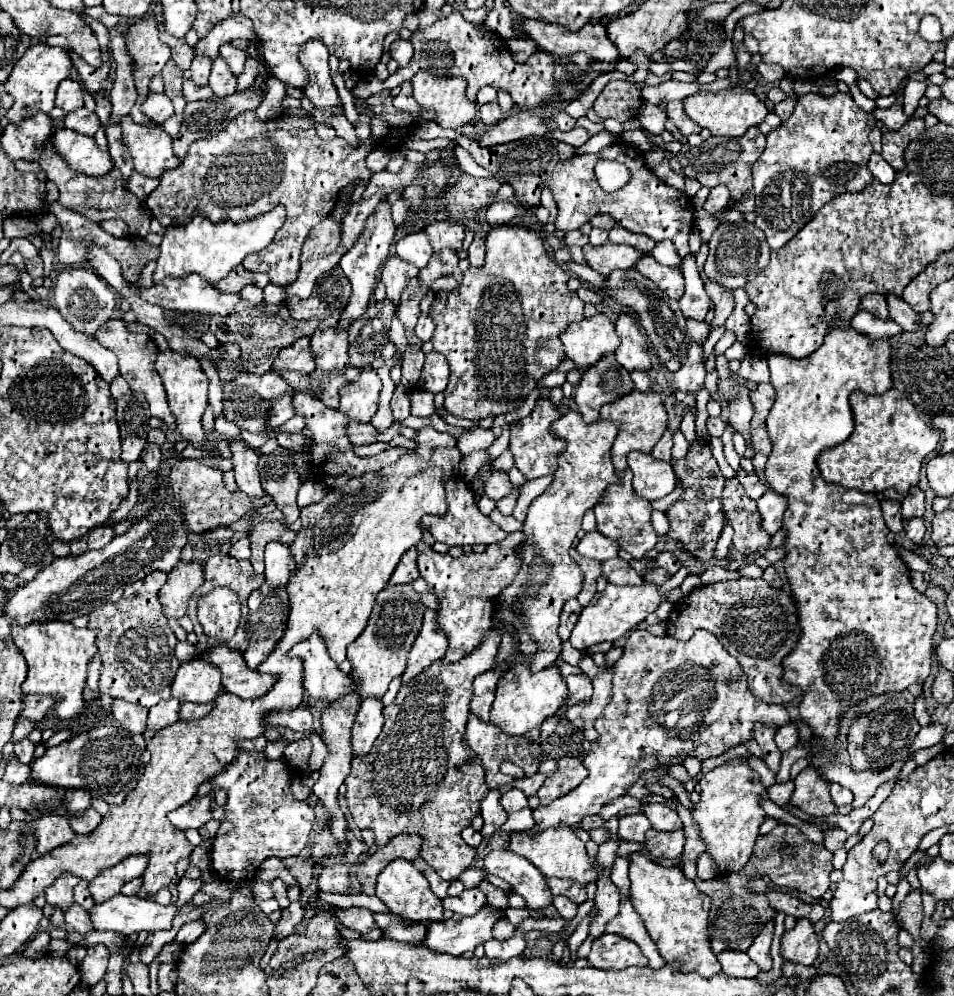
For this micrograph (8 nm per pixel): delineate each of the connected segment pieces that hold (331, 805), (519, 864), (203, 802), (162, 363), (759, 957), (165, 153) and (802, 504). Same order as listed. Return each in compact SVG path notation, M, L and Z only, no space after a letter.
M354 684L350 686L350 692L344 696L344 698L340 698L338 702L332 702L332 704L328 704L322 712L320 712L320 722L322 722L322 730L320 730L320 738L322 738L322 742L328 746L328 756L324 758L324 764L322 764L322 768L320 768L320 780L314 784L314 796L328 808L328 812L330 812L330 820L328 820L328 824L330 824L330 828L332 828L332 834L334 834L334 838L344 838L346 836L346 818L344 818L344 814L340 812L340 808L338 808L338 788L340 788L340 784L344 782L344 778L346 778L346 774L350 772L350 762L352 762L352 758L350 758L350 730L352 730L352 726L354 726L354 714L358 712L358 706L360 706L360 702L358 702L358 690L354 690Z
M498 848L488 852L484 856L484 868L490 874L510 882L514 892L520 894L532 910L552 904L552 894L546 886L542 872L538 868L534 870L532 862L526 862L526 858L514 854L512 850Z
M210 794L202 796L202 798L196 796L186 806L172 810L168 814L168 820L180 830L202 828L204 824L208 824L212 820L212 804L214 804L214 798Z
M166 350L158 354L156 370L164 382L164 388L168 392L168 404L172 414L176 416L176 430L180 436L194 446L204 446L204 430L202 430L202 414L208 406L208 378L200 368L200 362L192 354L178 354L176 350Z
M768 922L766 928L756 936L752 946L748 948L748 956L760 966L762 972L772 968L772 956L770 956L770 942L772 942L772 932L774 932L774 922Z
M130 116L122 118L120 126L122 142L134 160L134 170L140 174L148 178L160 178L164 170L180 164L172 150L172 138L162 126L158 126L158 130L146 130L146 126L138 126Z
M834 328L830 332L826 332L826 338L822 342L822 346L806 356L806 358L800 358L800 360L792 360L788 358L786 354L770 354L768 356L768 364L770 364L770 382L772 386L776 388L776 402L768 414L768 420L766 420L766 428L768 428L768 434L774 442L772 446L772 452L768 456L768 462L766 462L766 480L768 480L768 486L780 494L784 494L788 498L788 510L784 514L784 530L788 532L788 538L786 538L786 544L784 548L788 550L786 558L784 558L784 568L786 568L786 574L788 574L788 580L790 580L790 586L792 586L792 598L796 600L796 606L798 606L798 618L800 618L800 626L802 626L802 636L796 644L796 648L790 652L790 656L784 658L784 680L802 688L804 690L804 696L802 696L802 704L800 704L800 716L808 722L808 726L814 730L814 734L818 738L822 738L824 742L834 742L836 740L836 732L838 732L838 720L840 720L840 714L850 706L850 704L858 704L858 702L864 702L868 700L870 696L876 696L876 694L886 694L886 692L902 692L906 690L910 684L924 684L924 680L928 678L930 674L930 662L932 662L932 636L934 636L934 630L936 630L936 606L930 602L930 598L926 598L924 594L916 592L910 584L910 570L908 566L902 562L902 558L898 556L898 552L892 548L892 544L888 544L886 540L886 534L888 534L888 528L886 528L886 522L882 518L882 508L880 508L880 502L876 500L874 494L868 494L868 492L860 492L860 490L850 490L850 488L844 488L844 486L838 486L838 484L828 484L822 480L820 476L820 470L816 466L816 456L826 450L826 448L832 448L832 446L838 446L842 444L844 440L848 440L848 436L852 434L852 428L854 428L854 422L852 422L852 410L850 410L850 404L848 404L848 396L850 392L854 390L864 390L864 392L872 392L872 394L884 394L886 390L892 388L892 370L890 370L890 356L892 356L892 346L890 346L890 340L888 338L870 338L866 334L860 334L856 332L854 328Z

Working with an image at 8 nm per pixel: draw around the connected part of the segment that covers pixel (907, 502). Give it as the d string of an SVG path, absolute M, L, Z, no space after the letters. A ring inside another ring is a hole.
M912 488L902 502L902 516L904 518L922 518L924 516L924 492L920 488Z

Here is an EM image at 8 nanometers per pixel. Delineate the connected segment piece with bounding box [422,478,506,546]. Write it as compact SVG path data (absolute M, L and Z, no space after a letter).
M452 478L446 482L446 496L448 496L448 512L446 516L424 516L422 528L428 528L438 542L446 542L448 546L490 546L492 542L500 542L506 538L506 532L496 526L488 516L480 514L474 506L474 492L462 478Z

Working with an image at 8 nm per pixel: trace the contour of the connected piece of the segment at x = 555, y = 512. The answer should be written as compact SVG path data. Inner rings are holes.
M568 408L564 416L560 416L552 424L552 432L566 438L566 452L558 456L558 470L554 472L554 480L544 494L532 500L528 508L528 516L524 522L526 542L520 548L522 568L514 582L502 590L498 596L500 602L512 606L520 622L528 628L528 632L536 638L540 650L532 656L532 670L544 670L554 664L560 656L560 614L562 606L568 598L576 598L582 590L584 572L578 564L572 562L568 550L580 530L582 518L586 510L594 508L606 494L610 484L618 484L620 478L612 466L610 450L618 436L618 422L598 420L586 424L582 416ZM544 558L544 560L536 560Z

